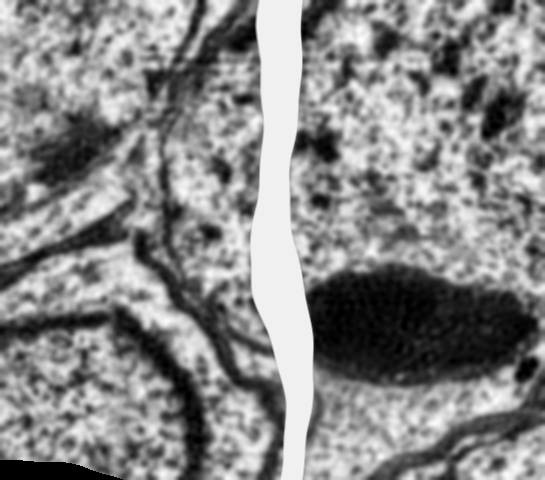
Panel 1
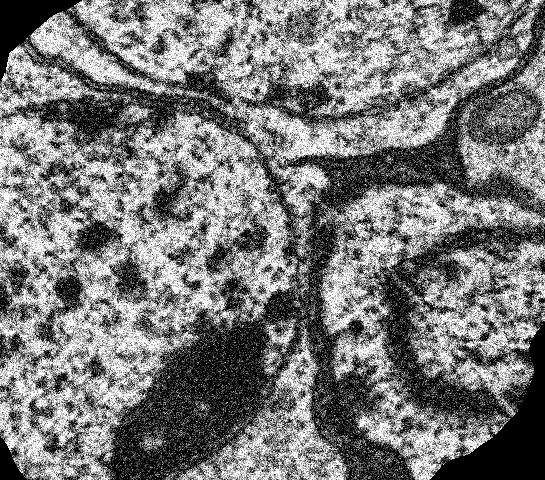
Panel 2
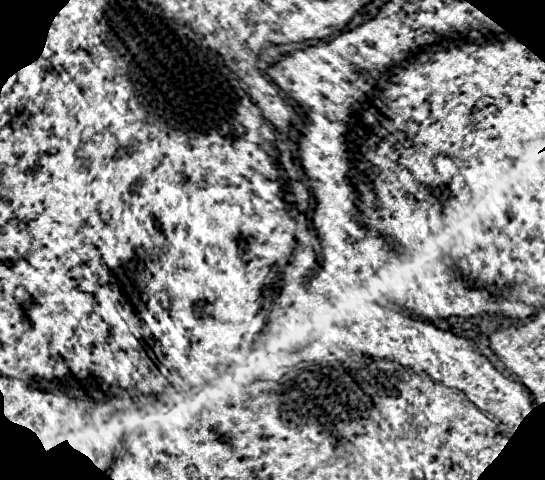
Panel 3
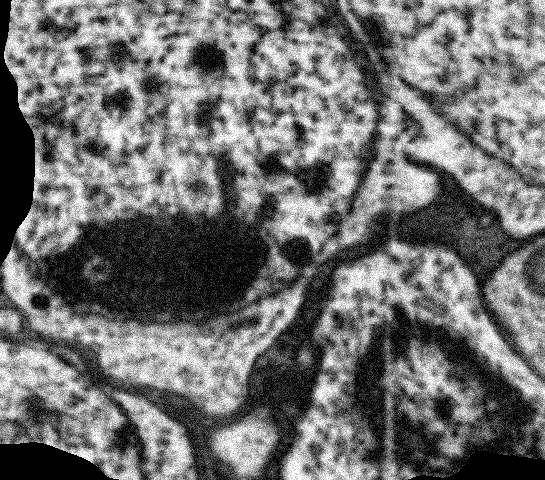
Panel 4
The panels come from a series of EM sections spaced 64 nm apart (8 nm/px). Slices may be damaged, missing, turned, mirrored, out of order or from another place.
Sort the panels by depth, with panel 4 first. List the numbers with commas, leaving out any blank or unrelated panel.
4, 2, 1, 3

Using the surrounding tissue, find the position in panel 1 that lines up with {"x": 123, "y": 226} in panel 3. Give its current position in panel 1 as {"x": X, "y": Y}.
{"x": 356, "y": 181}

